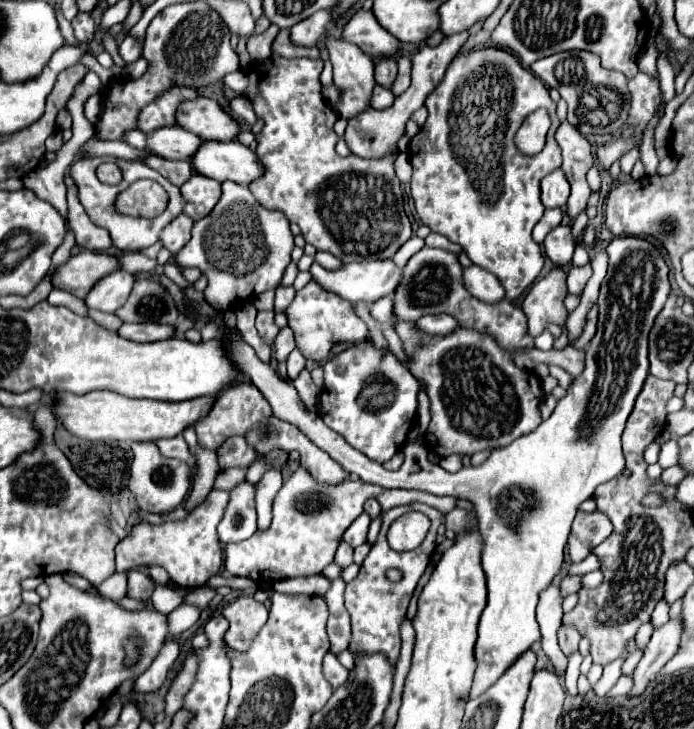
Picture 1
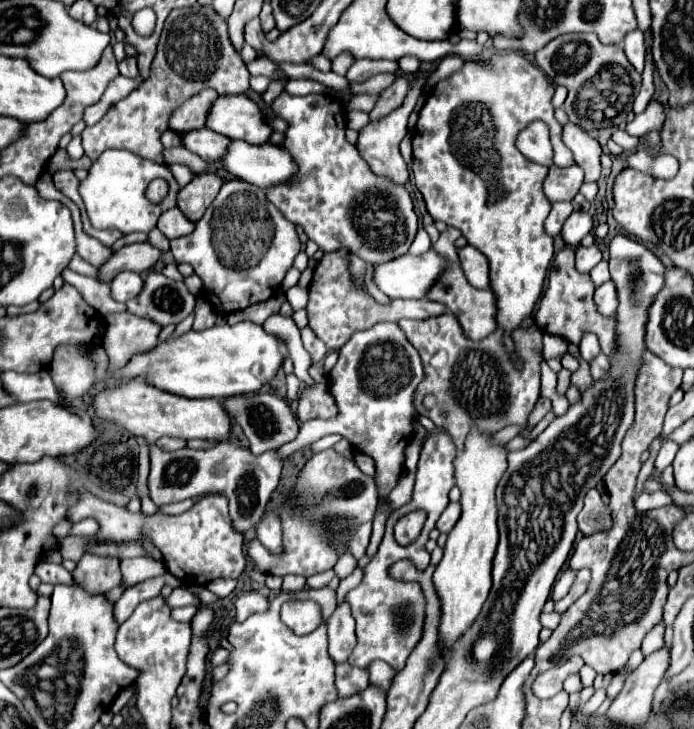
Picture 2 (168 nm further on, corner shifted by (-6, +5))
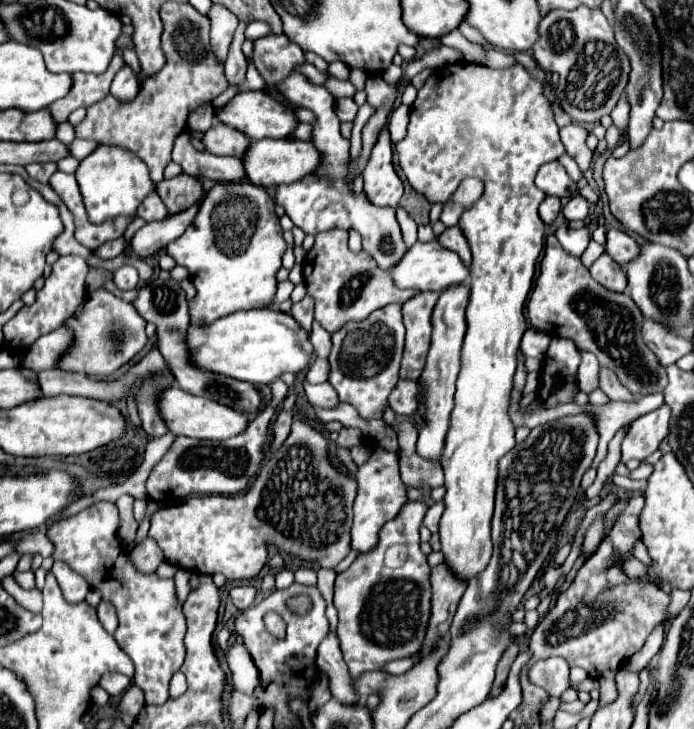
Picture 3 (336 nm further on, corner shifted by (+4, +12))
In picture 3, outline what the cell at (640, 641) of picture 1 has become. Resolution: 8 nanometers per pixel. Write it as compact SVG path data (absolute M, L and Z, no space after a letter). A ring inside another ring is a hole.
M606 672L598 682L600 682L600 706L612 704L618 698L618 690L616 690L616 682L614 682L616 672Z

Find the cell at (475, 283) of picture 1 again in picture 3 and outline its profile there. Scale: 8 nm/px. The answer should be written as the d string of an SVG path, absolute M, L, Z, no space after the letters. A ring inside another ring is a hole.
M450 226L450 228L446 228L436 240L438 240L444 248L454 250L458 256L462 256L462 262L464 262L466 266L470 266L470 260L472 260L472 256L470 256L470 246L468 246L468 242L466 242L460 226Z

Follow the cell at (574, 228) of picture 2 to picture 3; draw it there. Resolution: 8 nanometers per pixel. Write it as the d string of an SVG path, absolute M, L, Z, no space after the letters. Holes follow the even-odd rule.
M574 194L562 210L566 220L586 220L588 218L588 200L580 194Z

